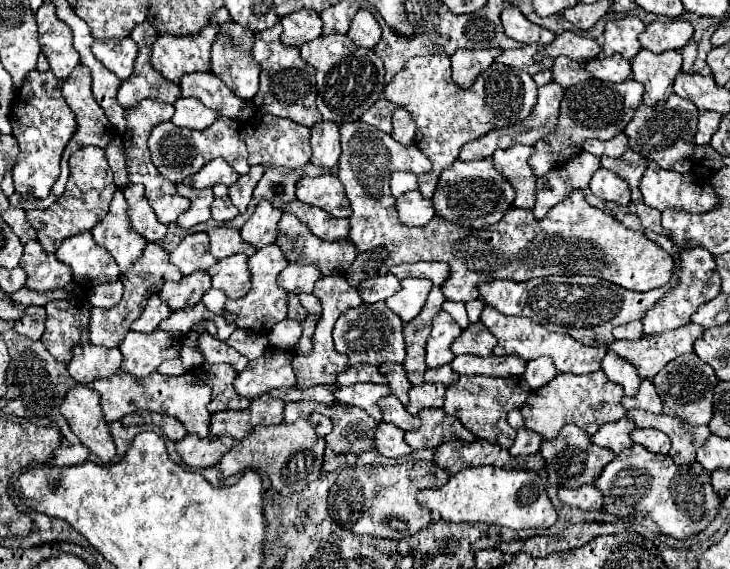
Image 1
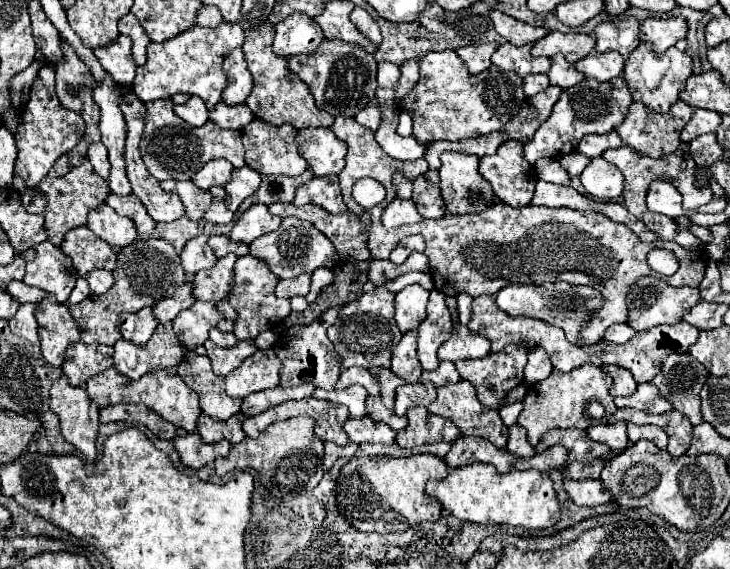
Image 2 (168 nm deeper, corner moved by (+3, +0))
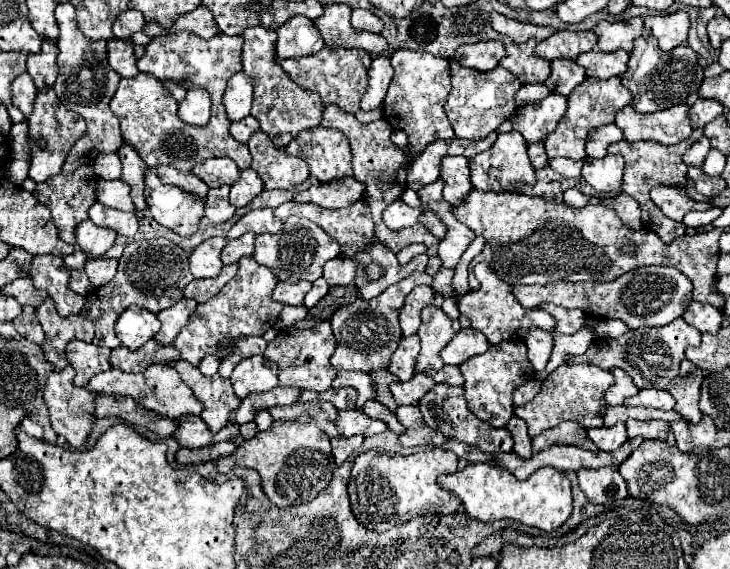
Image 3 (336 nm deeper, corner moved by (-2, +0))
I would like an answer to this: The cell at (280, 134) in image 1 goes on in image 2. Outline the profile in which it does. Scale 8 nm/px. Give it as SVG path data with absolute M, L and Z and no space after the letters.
M254 119L246 129L242 129L242 141L246 149L246 165L252 167L254 171L262 175L300 175L308 163L298 155L298 145L296 145L296 129L290 123L284 123L280 127L268 125L264 121Z

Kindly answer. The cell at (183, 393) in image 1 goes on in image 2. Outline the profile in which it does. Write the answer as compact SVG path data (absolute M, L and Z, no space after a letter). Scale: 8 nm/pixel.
M108 369L102 371L100 375L94 375L94 379L88 379L86 383L86 391L90 395L90 399L98 405L98 409L116 405L116 403L144 403L148 409L152 409L154 413L158 413L162 419L186 429L188 433L196 433L196 421L200 417L200 401L198 395L194 395L194 391L190 387L186 387L184 379L178 375L168 375L166 371L152 371L142 375L140 379L126 379L126 375Z

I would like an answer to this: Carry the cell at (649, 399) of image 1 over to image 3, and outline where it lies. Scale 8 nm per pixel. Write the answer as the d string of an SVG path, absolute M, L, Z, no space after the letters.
M643 389L639 391L635 397L625 401L627 407L635 407L635 405L645 405L645 407L653 407L653 409L673 409L675 399L667 393L667 391L657 391L657 389Z

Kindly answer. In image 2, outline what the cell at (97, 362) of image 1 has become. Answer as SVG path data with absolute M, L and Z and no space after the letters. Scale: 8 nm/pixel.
M80 341L68 347L62 371L70 379L70 385L84 387L90 377L114 367L112 355L114 349L110 345L86 345Z

